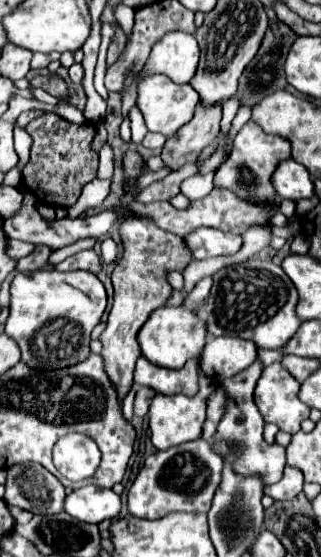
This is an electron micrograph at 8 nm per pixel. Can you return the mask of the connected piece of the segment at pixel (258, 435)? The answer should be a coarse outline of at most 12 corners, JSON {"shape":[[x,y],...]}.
{"shape":[[261,360],[221,382],[225,414],[213,452],[235,454],[233,472],[283,478],[285,448],[263,440],[253,402]]}

